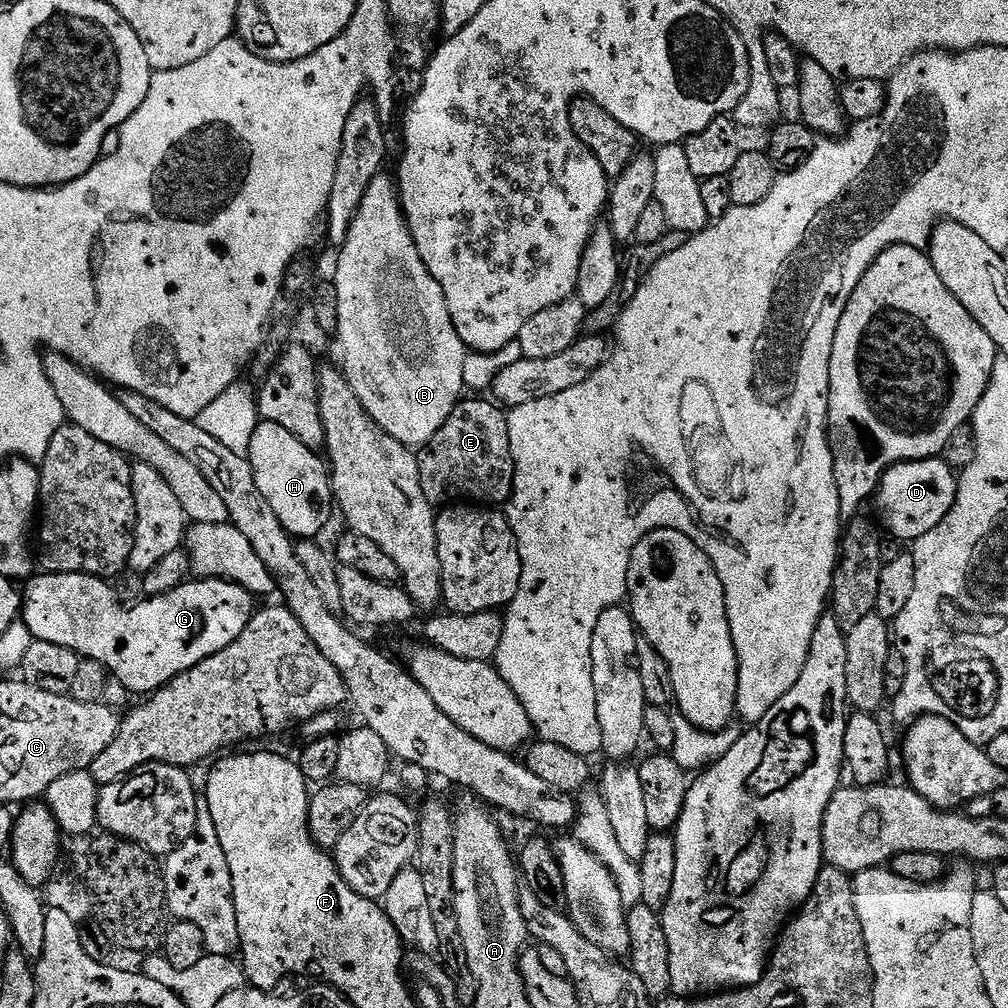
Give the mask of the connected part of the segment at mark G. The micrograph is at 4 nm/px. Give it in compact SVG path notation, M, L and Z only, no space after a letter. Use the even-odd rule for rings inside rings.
M50 572L47 574L36 574L31 577L23 585L22 588L22 622L30 630L33 640L41 640L42 642L54 642L54 646L66 646L74 649L81 658L89 660L97 660L102 662L102 666L108 669L111 679L116 680L128 692L144 692L151 693L153 690L163 688L165 684L171 684L172 679L178 674L182 674L186 670L190 670L194 666L198 666L198 662L209 660L214 654L218 654L218 650L226 650L226 646L230 646L230 642L234 642L234 638L238 638L238 634L242 634L242 630L246 630L246 626L250 622L254 611L254 597L252 593L247 592L241 584L232 584L229 580L205 580L203 578L192 578L187 582L180 583L176 588L168 593L162 593L160 596L150 596L131 607L124 607L118 602L118 598L113 592L113 585L107 579L98 576L84 576L80 572Z

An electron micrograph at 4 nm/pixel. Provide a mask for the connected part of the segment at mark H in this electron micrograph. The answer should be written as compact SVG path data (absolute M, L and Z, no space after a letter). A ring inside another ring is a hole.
M260 420L254 430L254 438L250 438L250 450L247 457L254 470L254 482L258 482L258 490L262 490L262 498L266 498L266 502L270 502L274 514L278 514L278 522L282 522L282 526L293 538L319 537L319 532L327 526L332 512L334 516L334 497L330 472L325 461L321 457L320 461L316 456L319 455L313 449L298 442L298 438L294 438L294 434L290 434L290 430L278 426L278 422Z

